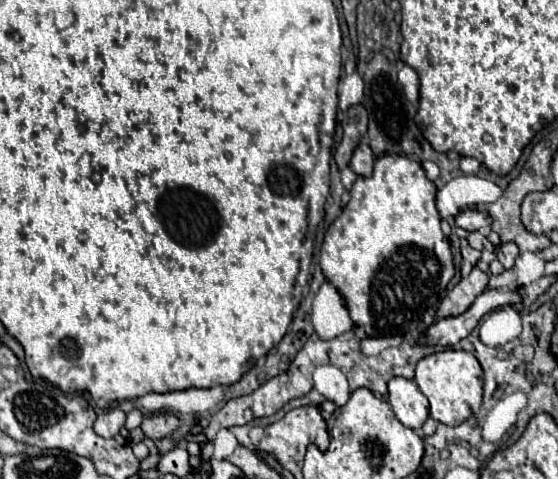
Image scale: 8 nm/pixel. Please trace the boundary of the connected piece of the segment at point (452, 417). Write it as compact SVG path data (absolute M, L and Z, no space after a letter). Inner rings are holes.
M441 350L441 352L435 352L435 354L421 358L417 362L415 382L431 404L431 408L429 408L431 418L441 424L457 426L457 424L465 422L481 406L483 370L471 352Z

